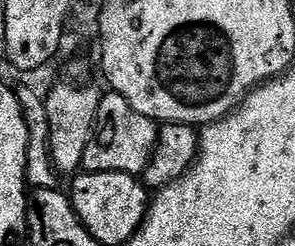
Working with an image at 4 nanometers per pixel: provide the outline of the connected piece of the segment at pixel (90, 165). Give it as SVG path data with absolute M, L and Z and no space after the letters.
M113 92L103 93L98 109L98 119L94 125L94 135L88 144L88 152L84 152L82 170L85 172L124 172L125 174L141 175L142 169L148 164L152 152L158 143L159 123L153 122L148 116L140 116L124 96Z

